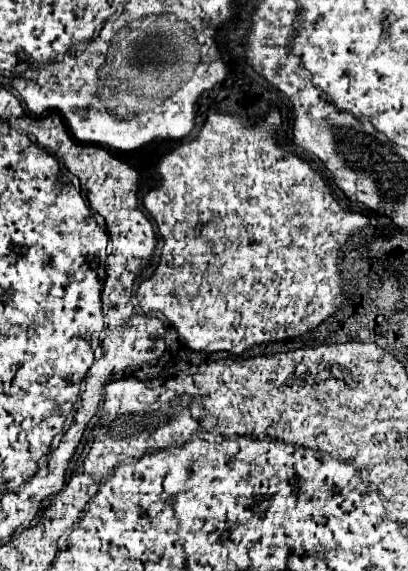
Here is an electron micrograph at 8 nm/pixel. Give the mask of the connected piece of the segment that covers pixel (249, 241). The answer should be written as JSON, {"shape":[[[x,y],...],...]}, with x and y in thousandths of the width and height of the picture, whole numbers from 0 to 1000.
{"shape":[[[667,189],[657,196],[657,203],[632,214],[613,214],[588,203],[515,193],[500,224],[490,228],[490,235],[475,245],[446,249],[417,270],[392,277],[392,284],[387,284],[392,319],[382,322],[377,333],[368,333],[353,343],[353,361],[368,371],[368,378],[377,382],[377,389],[387,392],[387,406],[397,413],[397,452],[392,452],[392,462],[387,462],[382,476],[373,480],[373,487],[343,497],[333,522],[338,522],[343,538],[355,550],[385,546],[407,553],[417,560],[417,567],[436,578],[436,585],[456,595],[456,606],[466,606],[480,616],[559,613],[569,620],[593,620],[608,609],[632,606],[632,602],[740,588],[745,581],[770,578],[789,560],[799,560],[804,553],[828,546],[848,525],[843,508],[838,508],[838,483],[828,476],[828,434],[833,434],[833,427],[843,427],[853,420],[853,410],[868,410],[873,403],[902,396],[907,382],[897,375],[853,371],[828,361],[828,354],[814,347],[804,326],[784,312],[784,305],[770,301],[745,280],[691,263],[676,252],[672,235],[676,235],[681,221],[686,221],[686,196],[676,189]]]}

